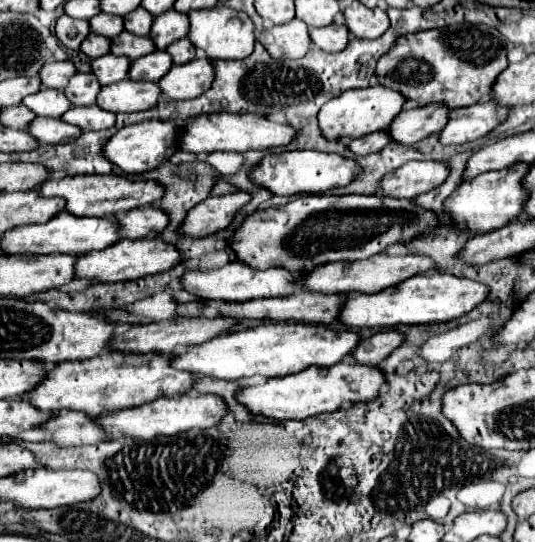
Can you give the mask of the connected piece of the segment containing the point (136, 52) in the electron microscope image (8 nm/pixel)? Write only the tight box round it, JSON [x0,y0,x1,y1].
[111,31,155,59]

